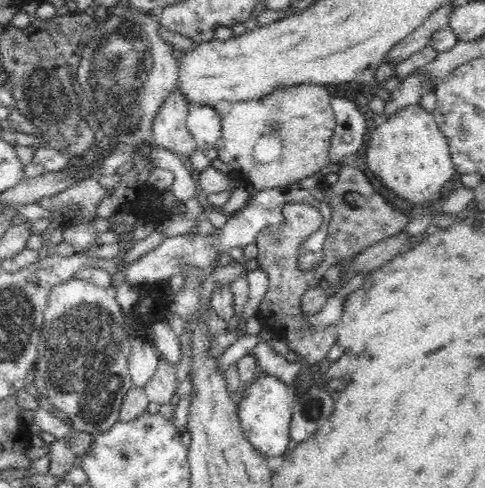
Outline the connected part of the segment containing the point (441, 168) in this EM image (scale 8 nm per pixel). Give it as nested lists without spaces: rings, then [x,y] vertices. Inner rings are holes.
[[[420,104],[410,105],[398,111],[372,131],[365,160],[370,172],[388,190],[391,190],[392,194],[396,194],[396,198],[400,198],[402,202],[408,202],[408,204],[439,205],[445,199],[444,185],[450,183],[452,176],[456,173],[444,133],[439,129],[433,113],[426,111]]]

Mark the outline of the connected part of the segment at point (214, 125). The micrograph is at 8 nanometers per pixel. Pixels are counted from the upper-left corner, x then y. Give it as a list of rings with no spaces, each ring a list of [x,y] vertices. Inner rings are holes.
[[[212,106],[191,107],[186,122],[198,149],[214,147],[221,137],[221,116]]]

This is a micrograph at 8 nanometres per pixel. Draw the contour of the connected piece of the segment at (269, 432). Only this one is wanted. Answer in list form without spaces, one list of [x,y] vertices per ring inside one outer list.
[[[269,375],[257,377],[252,384],[246,385],[243,400],[237,404],[242,431],[246,440],[266,457],[283,457],[291,449],[289,431],[299,391],[297,387]]]

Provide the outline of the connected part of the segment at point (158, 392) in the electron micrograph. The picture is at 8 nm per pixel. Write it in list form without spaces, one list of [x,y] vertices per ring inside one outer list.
[[[159,358],[155,376],[143,387],[149,401],[160,405],[170,403],[178,388],[176,372],[175,366],[166,358]]]

